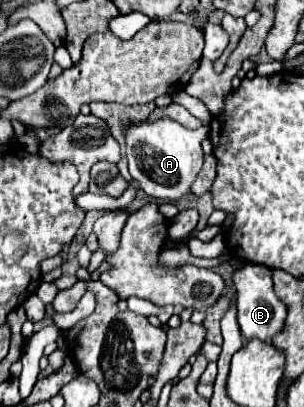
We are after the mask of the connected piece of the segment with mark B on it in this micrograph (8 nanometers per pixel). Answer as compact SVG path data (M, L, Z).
M246 264L240 270L234 272L234 302L238 308L238 324L246 338L260 338L270 340L274 334L280 332L284 326L284 304L276 298L276 292L272 288L272 270L260 266L260 264Z

